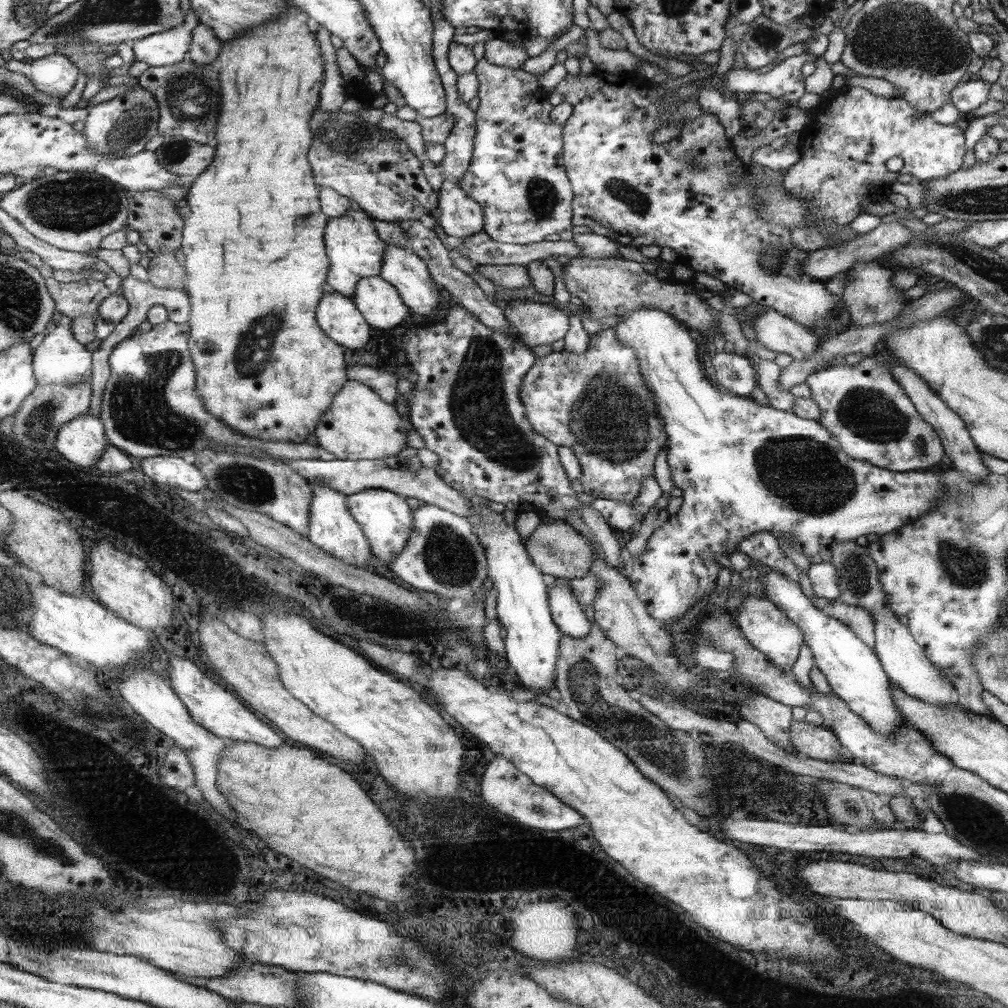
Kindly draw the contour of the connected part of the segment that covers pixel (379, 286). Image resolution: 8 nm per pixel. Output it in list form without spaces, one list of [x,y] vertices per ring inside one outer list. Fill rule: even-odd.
[[[380,275],[360,280],[352,299],[363,317],[380,330],[396,328],[411,314],[396,286]]]

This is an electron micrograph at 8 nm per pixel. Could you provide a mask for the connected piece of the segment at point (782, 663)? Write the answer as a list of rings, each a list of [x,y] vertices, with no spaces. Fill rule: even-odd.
[[[749,595],[738,608],[738,616],[735,618],[744,639],[770,662],[782,669],[790,670],[798,658],[800,646],[805,642],[803,630],[768,599],[762,600]]]

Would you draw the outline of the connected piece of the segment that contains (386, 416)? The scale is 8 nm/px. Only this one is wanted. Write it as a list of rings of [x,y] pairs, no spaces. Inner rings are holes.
[[[348,380],[321,418],[314,432],[318,445],[340,460],[384,460],[406,448],[406,428],[392,403],[384,402],[375,390],[357,380]]]

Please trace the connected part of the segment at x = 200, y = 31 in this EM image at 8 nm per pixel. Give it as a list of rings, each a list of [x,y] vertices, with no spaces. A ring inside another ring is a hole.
[[[199,22],[192,30],[192,40],[187,55],[195,65],[212,65],[222,45],[223,43],[212,29]]]

